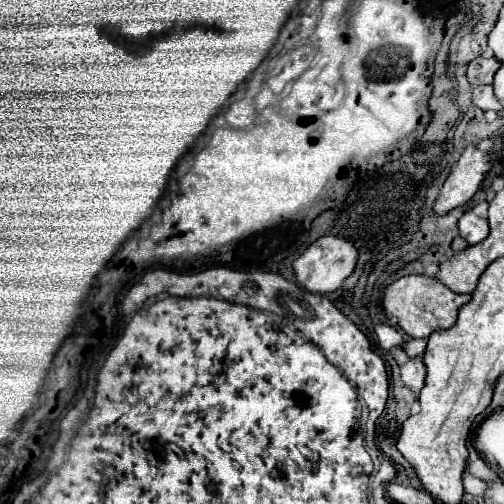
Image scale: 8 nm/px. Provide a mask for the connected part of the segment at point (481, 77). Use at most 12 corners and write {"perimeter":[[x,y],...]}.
{"perimeter":[[477,58],[467,68],[473,86],[491,84],[501,62]]}

